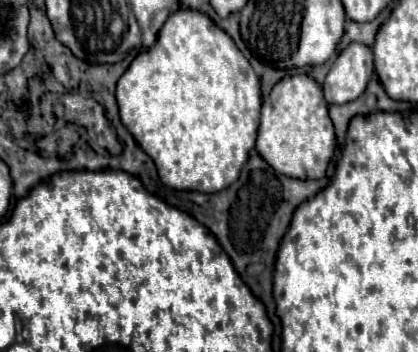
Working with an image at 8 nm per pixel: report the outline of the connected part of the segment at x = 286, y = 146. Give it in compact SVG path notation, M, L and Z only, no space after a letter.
M306 73L280 79L262 105L256 139L256 151L262 155L262 159L276 173L292 179L322 179L332 159L334 145L334 127L318 83Z

